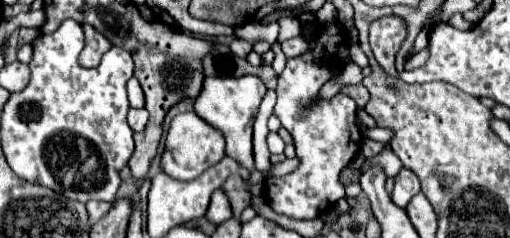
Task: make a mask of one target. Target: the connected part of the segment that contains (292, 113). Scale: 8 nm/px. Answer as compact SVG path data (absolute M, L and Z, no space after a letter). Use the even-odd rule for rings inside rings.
M333 23L317 31L303 31L301 37L313 43L313 49L287 61L285 71L277 81L277 105L275 115L281 125L291 133L299 167L285 175L273 179L275 195L269 199L269 205L275 213L283 213L297 220L310 220L319 217L321 211L335 205L345 197L345 187L339 183L339 173L355 157L361 145L361 131L355 125L357 105L347 95L335 95L333 99L319 99L319 89L333 77L335 67L323 67L325 57L335 57L341 43L347 41L347 33ZM319 37L319 39L317 39Z

